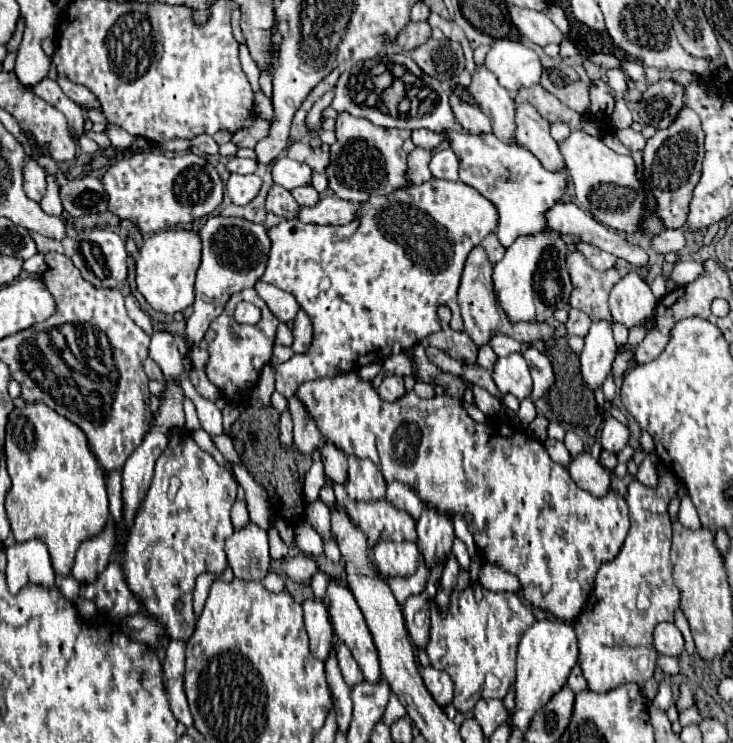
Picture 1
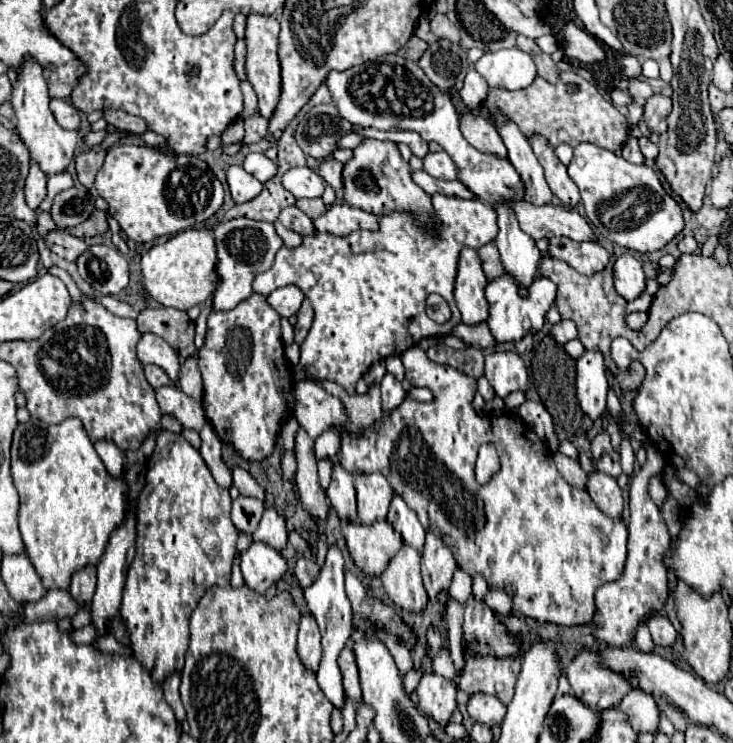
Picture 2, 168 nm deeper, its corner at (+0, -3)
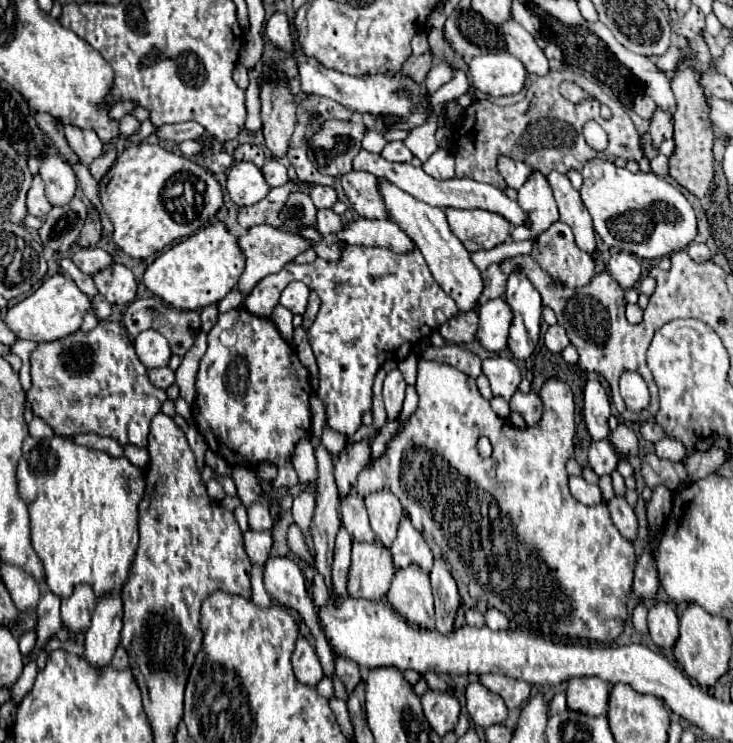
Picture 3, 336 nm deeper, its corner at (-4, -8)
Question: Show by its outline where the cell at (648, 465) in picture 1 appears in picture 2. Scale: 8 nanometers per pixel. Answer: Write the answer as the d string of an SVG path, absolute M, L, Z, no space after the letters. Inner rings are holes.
M651 477L649 479L649 495L651 499L661 507L663 499L665 499L665 487L661 485L661 479L659 477Z

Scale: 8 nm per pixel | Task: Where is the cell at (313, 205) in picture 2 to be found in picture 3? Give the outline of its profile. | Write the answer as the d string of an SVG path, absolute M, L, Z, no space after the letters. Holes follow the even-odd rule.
M319 210L317 212L317 230L323 236L331 236L331 234L339 232L339 228L343 228L343 220L333 210Z

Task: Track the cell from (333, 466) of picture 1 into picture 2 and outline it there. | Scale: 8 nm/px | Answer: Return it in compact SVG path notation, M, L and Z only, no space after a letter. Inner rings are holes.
M339 461L333 463L333 475L331 485L327 489L327 497L331 505L335 507L341 521L357 519L357 507L355 507L355 487L353 487L353 475L343 469Z

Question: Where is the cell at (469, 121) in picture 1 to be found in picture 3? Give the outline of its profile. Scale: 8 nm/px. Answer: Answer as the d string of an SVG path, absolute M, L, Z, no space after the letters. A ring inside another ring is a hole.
M501 156L497 164L499 164L501 176L505 178L507 186L513 190L519 190L527 182L527 176L531 176L531 170L533 170L531 166L527 168L527 164L515 162L513 158L507 158L507 156Z

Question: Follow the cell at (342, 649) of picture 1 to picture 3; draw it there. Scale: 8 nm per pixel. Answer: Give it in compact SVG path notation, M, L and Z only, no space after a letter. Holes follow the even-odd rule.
M337 658L335 660L335 674L337 678L343 682L345 690L351 694L353 688L359 684L361 680L361 672L359 672L359 666L347 658Z

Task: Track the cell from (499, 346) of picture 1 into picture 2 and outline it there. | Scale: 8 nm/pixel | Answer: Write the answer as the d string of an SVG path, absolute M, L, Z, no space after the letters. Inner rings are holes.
M459 323L455 329L453 329L453 335L463 339L467 345L471 347L477 347L477 349L491 349L497 345L495 337L491 335L487 323L479 323L475 327L469 327L465 323Z

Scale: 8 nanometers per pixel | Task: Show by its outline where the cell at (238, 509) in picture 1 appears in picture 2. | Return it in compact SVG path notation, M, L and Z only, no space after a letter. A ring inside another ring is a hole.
M239 495L235 501L233 501L233 509L231 509L231 519L235 523L235 527L245 533L245 535L251 535L261 519L261 513L263 513L265 505L263 501L255 499L255 497L243 497Z

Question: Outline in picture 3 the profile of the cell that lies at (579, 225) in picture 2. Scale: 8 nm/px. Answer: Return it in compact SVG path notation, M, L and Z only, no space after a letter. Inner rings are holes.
M361 150L355 160L353 160L353 170L363 170L369 174L375 174L377 178L383 178L391 184L395 184L397 188L401 188L403 192L411 194L413 198L427 202L431 206L437 208L481 208L481 210L489 210L489 212L497 212L503 218L507 218L513 226L527 222L525 212L519 208L519 204L515 200L509 200L505 196L505 192L501 192L499 188L491 186L491 184L483 184L483 182L475 182L471 178L451 178L451 180L435 180L431 176L427 176L421 168L407 164L395 164L389 160L383 160L381 154L373 154L367 150Z

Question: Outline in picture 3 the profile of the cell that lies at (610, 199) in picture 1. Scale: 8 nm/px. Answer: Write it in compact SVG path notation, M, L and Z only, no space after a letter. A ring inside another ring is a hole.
M601 158L587 162L581 174L581 200L593 218L595 232L607 246L653 260L685 250L687 244L697 236L697 218L693 206L665 178L653 172L633 174L627 168L619 168ZM631 210L635 210L635 216L623 216Z

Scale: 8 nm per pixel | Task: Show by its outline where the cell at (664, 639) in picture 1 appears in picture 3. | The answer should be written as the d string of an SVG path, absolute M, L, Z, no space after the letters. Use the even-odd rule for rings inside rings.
M655 602L649 608L647 626L649 626L651 640L661 648L673 648L673 644L679 638L677 614L671 608L671 604L667 604L667 602Z

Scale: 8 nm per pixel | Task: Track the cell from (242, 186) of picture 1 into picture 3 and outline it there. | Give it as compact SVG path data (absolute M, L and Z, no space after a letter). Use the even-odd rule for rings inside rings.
M235 162L227 174L227 192L231 200L239 206L251 206L263 200L269 192L261 170L253 162Z

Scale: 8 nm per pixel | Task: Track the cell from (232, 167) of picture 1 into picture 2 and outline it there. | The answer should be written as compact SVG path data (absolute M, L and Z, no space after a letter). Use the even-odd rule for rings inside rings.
M249 153L243 161L243 169L261 183L269 181L277 173L277 165L271 159L267 159L263 153Z

